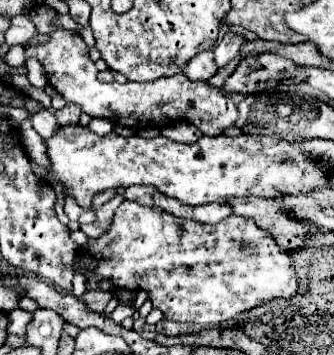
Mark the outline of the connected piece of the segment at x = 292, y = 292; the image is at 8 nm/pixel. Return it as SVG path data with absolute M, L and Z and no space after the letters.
M124 200L116 208L116 220L98 238L88 238L80 248L74 270L86 278L86 290L100 290L102 280L110 280L120 290L146 290L154 308L162 310L170 322L192 322L198 326L212 326L228 322L242 312L268 304L278 298L294 298L298 294L298 274L290 256L282 250L268 232L256 226L252 218L228 216L218 224L200 224L178 218L156 206L140 206Z

